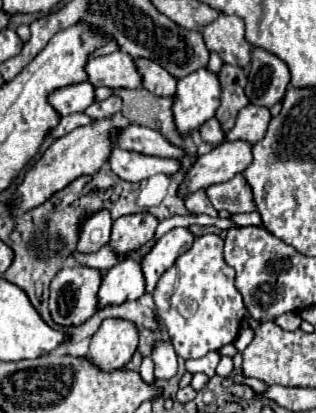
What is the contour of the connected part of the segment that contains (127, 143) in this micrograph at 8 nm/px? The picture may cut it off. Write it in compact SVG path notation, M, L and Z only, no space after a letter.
M125 125L121 127L121 137L117 137L117 147L127 151L137 151L143 155L157 155L157 157L183 157L183 151L173 147L163 139L161 133L141 125Z

